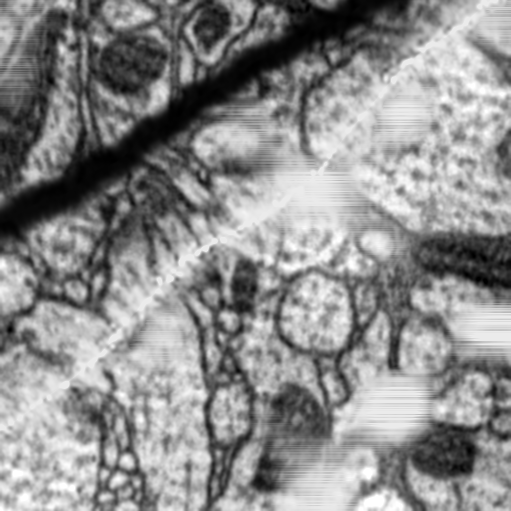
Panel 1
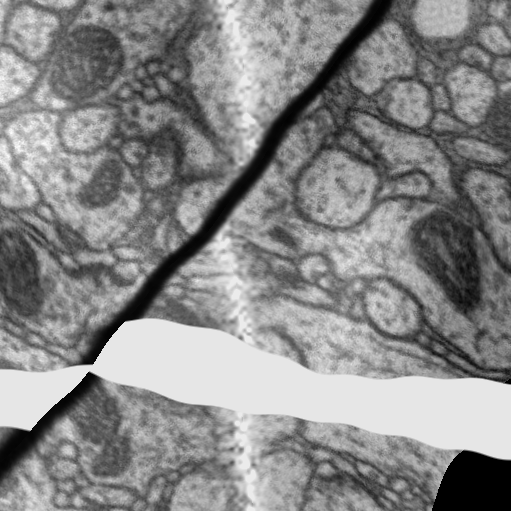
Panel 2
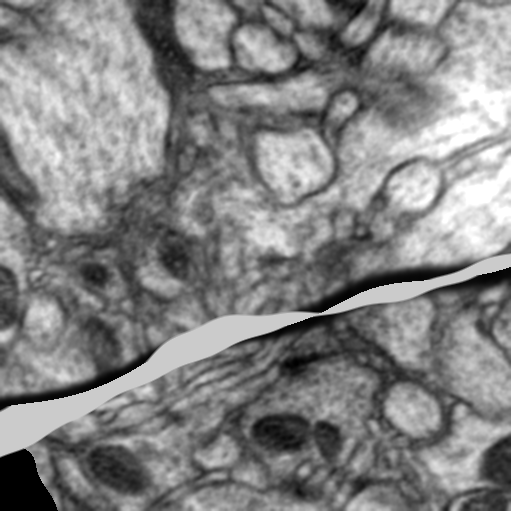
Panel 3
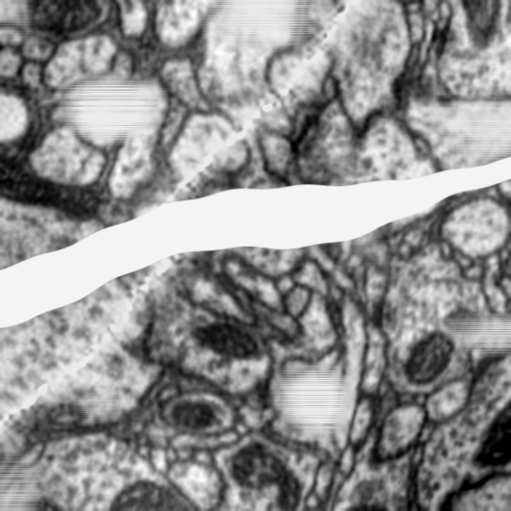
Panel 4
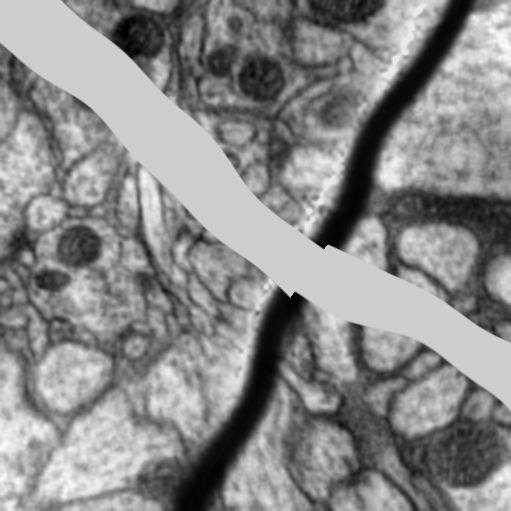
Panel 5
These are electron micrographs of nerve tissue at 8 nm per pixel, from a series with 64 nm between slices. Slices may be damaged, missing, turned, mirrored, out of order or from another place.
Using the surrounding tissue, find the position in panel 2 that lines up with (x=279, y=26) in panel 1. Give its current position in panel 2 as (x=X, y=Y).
(x=27, y=123)

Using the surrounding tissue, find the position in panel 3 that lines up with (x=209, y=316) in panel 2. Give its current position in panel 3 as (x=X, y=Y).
(x=320, y=345)

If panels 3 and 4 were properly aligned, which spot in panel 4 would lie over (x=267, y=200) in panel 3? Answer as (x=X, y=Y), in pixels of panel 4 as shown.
(x=231, y=177)

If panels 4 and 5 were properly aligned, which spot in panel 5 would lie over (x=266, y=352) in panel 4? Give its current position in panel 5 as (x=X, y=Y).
(x=282, y=195)

